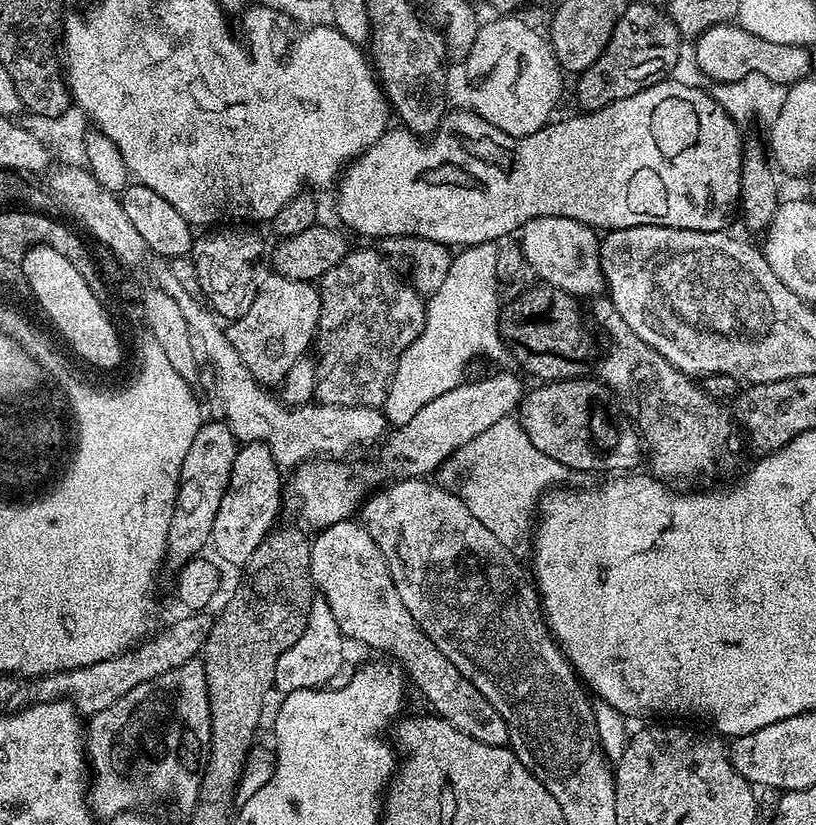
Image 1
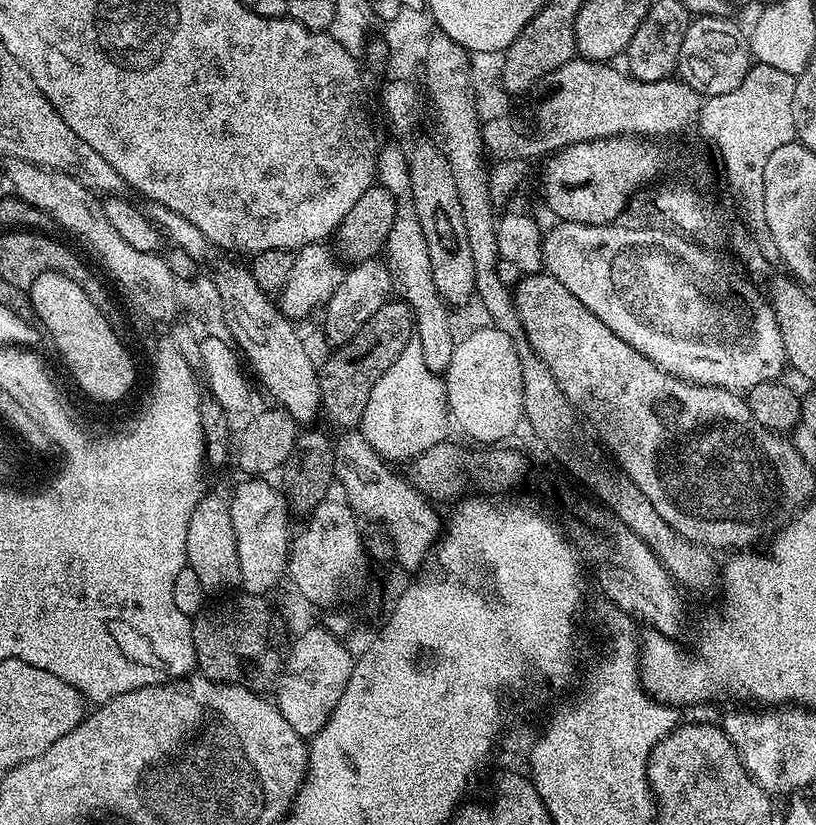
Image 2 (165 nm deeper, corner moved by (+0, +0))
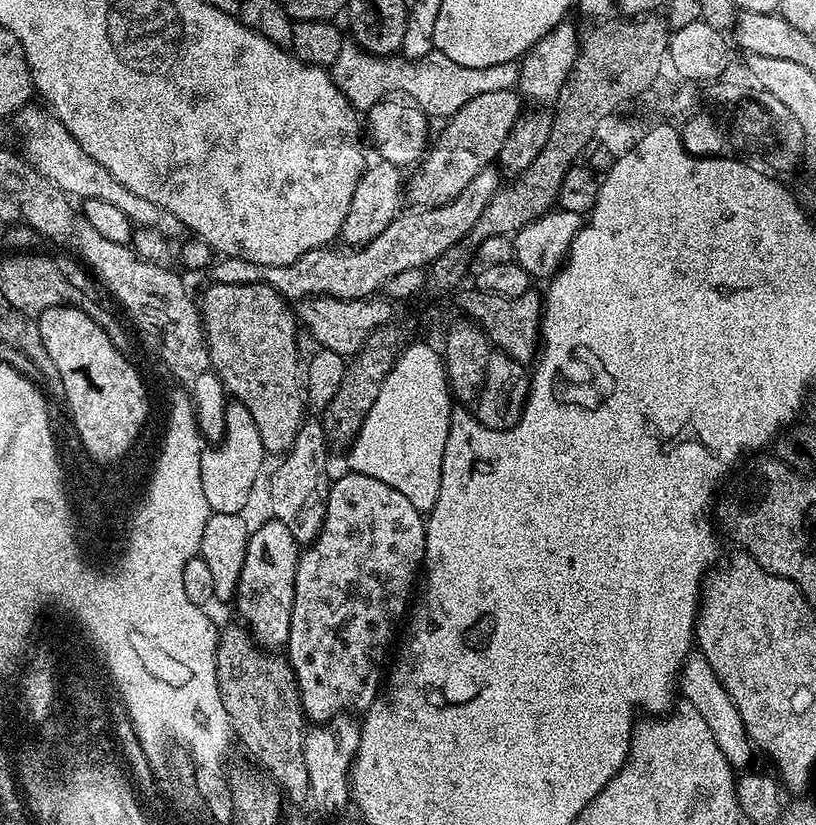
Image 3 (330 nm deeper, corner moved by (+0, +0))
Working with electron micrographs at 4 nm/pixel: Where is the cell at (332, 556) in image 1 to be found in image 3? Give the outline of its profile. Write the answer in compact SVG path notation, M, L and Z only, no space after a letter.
M309 417L300 425L292 447L288 449L283 460L276 468L268 484L269 512L273 519L282 522L290 534L293 534L297 545L307 546L315 540L321 530L322 522L325 520L326 502L328 501L328 490L330 487L330 475L326 472L326 442L328 435L324 429L323 421L317 417Z

